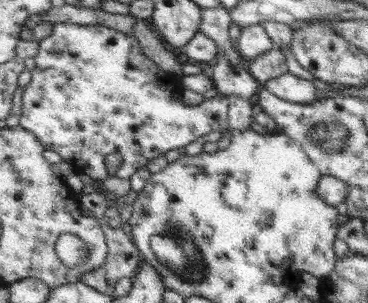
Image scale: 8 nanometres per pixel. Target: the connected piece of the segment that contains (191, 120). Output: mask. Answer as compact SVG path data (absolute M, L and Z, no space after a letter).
M55 24L55 32L41 41L36 64L32 81L23 93L20 125L33 131L47 149L54 150L72 164L79 175L86 174L101 182L110 179L112 175L106 165L108 155L119 153L124 160L120 175L131 181L152 159L172 149L188 147L212 131L225 133L232 129L228 97L217 95L195 106L186 104L187 87L183 79L150 59L136 36L107 25Z

